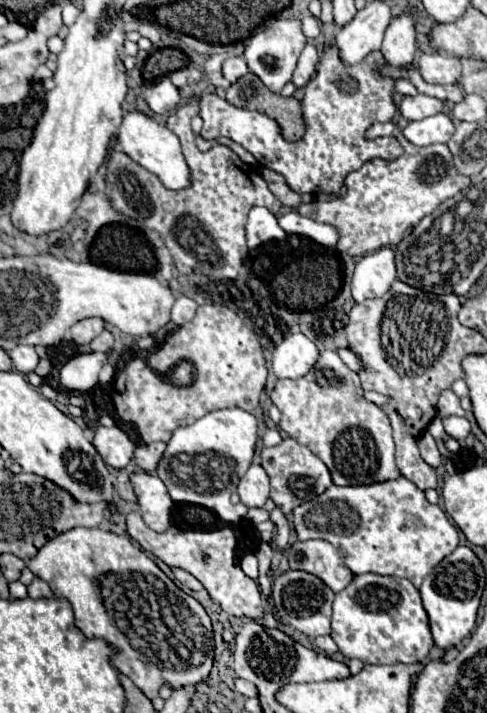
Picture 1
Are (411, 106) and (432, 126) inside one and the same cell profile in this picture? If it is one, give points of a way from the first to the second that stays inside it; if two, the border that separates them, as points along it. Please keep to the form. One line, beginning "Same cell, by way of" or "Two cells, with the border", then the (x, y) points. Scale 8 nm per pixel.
Two cells, with the border (407, 122), (426, 119), (427, 117), (432, 117), (433, 115), (437, 115), (437, 113), (443, 112)

